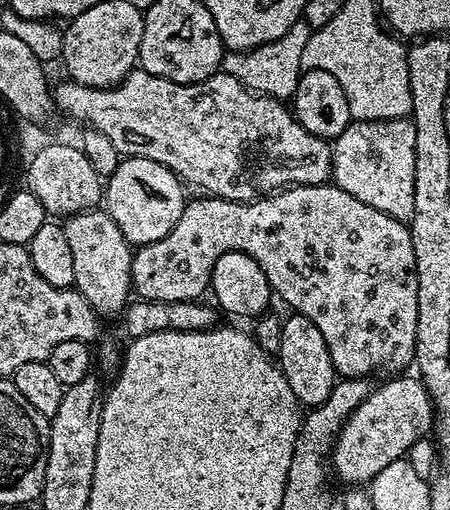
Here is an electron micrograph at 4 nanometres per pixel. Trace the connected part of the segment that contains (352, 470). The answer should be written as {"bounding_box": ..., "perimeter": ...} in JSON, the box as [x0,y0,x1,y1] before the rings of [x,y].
{"bounding_box":[331,377,433,485],"perimeter":[[[392,377],[389,383],[369,390],[368,399],[350,413],[348,422],[340,430],[336,447],[332,451],[331,470],[344,485],[368,485],[386,465],[405,458],[411,447],[433,430],[432,399],[424,387],[423,379]]]}

